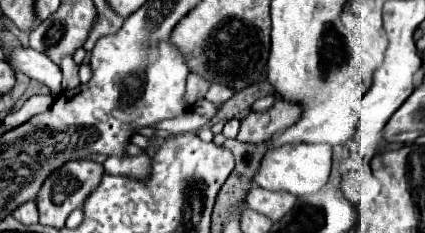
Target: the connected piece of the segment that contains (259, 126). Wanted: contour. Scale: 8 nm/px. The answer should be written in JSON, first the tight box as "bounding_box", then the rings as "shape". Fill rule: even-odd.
{"bounding_box":[237,97,303,143],"shape":[[[275,97],[273,107],[267,111],[249,111],[241,119],[241,131],[237,139],[243,143],[263,143],[275,133],[281,133],[285,127],[297,123],[303,113],[303,105],[293,105],[291,101],[279,99],[281,97]]]}

